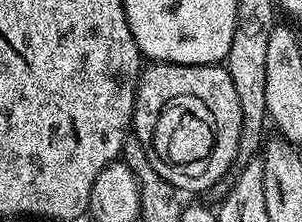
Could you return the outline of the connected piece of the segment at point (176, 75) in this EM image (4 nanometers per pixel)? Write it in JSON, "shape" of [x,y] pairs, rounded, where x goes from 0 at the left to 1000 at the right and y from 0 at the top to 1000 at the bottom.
{"shape":[[[497,279],[480,293],[470,311],[467,342],[457,347],[457,401],[450,405],[450,441],[444,446],[444,554],[437,563],[440,608],[460,631],[464,644],[477,658],[477,676],[487,694],[503,694],[503,685],[523,685],[523,649],[517,649],[517,622],[497,622],[490,604],[497,604],[497,586],[510,577],[503,559],[517,559],[517,541],[523,541],[523,523],[530,523],[530,505],[556,505],[556,486],[570,477],[570,468],[583,468],[583,432],[662,432],[675,459],[669,459],[669,486],[702,486],[709,505],[715,505],[715,559],[709,559],[709,595],[715,595],[715,649],[702,649],[695,658],[695,802],[682,802],[675,793],[675,730],[669,730],[669,802],[629,802],[629,811],[609,811],[609,802],[556,802],[553,820],[566,829],[576,847],[599,856],[606,869],[616,865],[685,865],[692,869],[699,851],[705,851],[709,833],[725,824],[738,806],[735,788],[745,784],[748,770],[758,766],[762,752],[778,752],[785,712],[788,712],[788,662],[795,658],[795,568],[801,563],[801,500],[795,495],[795,441],[781,428],[781,401],[768,392],[768,351],[755,333],[755,315],[735,288],[543,288],[533,279]]]}

